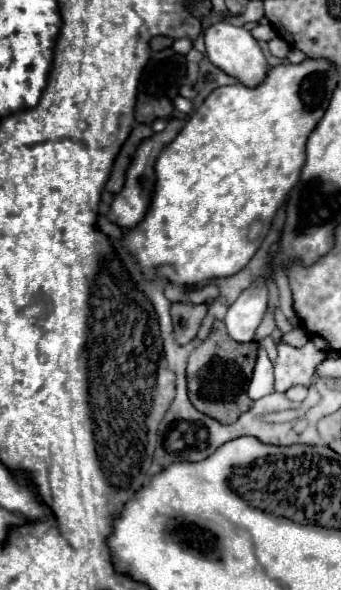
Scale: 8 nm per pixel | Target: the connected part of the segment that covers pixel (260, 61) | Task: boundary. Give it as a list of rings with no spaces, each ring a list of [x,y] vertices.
[[[227,21],[223,23],[215,23],[211,27],[205,29],[205,47],[207,47],[207,57],[213,65],[217,65],[219,69],[223,69],[227,75],[237,77],[243,85],[257,85],[261,83],[261,79],[265,79],[267,73],[267,61],[265,55],[257,43],[257,39],[245,29],[245,27],[237,27],[231,25]]]

